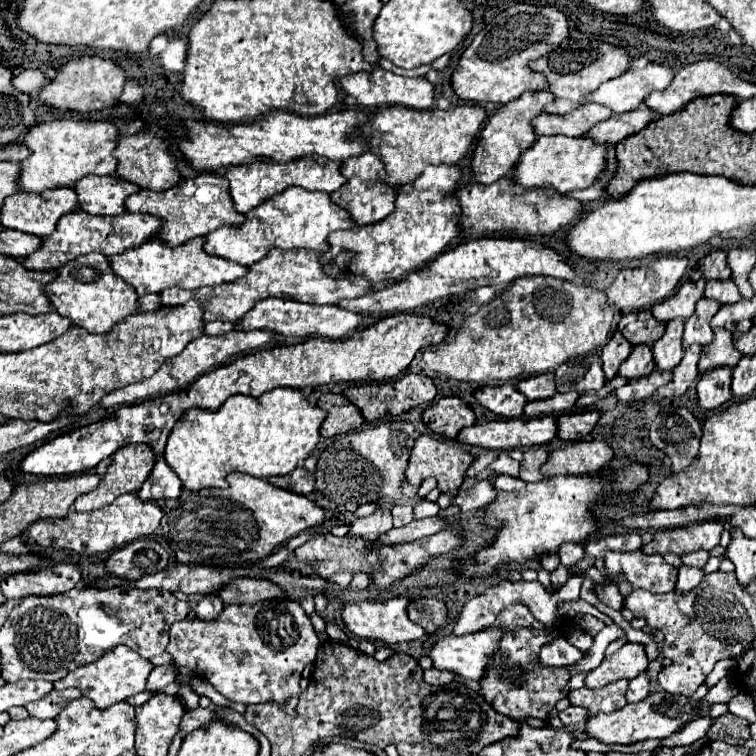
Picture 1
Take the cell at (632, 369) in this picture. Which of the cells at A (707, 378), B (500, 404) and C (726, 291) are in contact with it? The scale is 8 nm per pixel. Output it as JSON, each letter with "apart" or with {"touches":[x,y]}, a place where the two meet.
{"A":"apart","B":"apart","C":"apart"}

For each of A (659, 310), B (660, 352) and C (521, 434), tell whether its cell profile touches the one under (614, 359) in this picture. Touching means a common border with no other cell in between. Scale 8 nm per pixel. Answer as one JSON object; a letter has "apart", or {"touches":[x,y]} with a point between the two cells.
{"A":"apart","B":"apart","C":"apart"}

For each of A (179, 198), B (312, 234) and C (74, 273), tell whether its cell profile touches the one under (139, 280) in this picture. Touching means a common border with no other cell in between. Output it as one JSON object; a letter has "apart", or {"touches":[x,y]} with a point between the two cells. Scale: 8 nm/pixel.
{"A":{"touches":[178,245]},"B":{"touches":[219,256]},"C":{"touches":[121,277]}}

